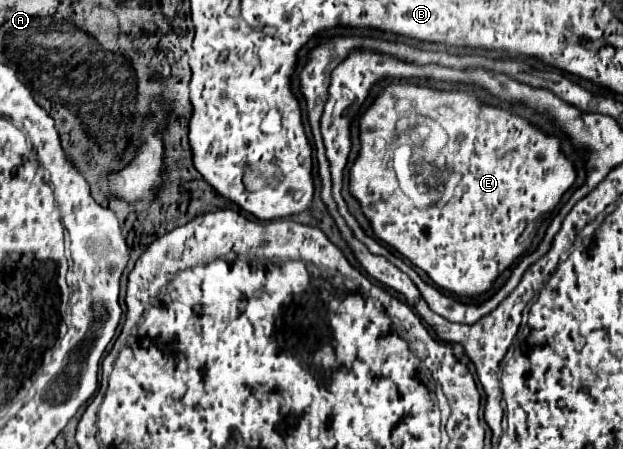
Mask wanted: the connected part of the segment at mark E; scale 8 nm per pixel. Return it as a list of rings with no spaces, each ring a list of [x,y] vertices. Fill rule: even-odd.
[[[404,82],[390,84],[390,86],[384,88],[384,92],[374,100],[374,104],[372,104],[372,106],[364,112],[364,116],[360,118],[360,140],[362,140],[362,150],[360,150],[360,156],[358,156],[358,160],[354,162],[354,166],[352,166],[352,170],[350,170],[350,192],[352,192],[352,196],[360,202],[364,216],[372,222],[372,228],[374,228],[376,236],[378,236],[380,240],[384,240],[386,244],[394,246],[394,248],[396,248],[404,258],[408,258],[414,266],[422,268],[422,270],[432,278],[434,284],[438,284],[440,288],[450,290],[450,292],[454,292],[454,294],[460,294],[460,296],[478,296],[478,294],[486,292],[486,290],[492,286],[492,282],[498,278],[498,274],[500,274],[502,270],[506,270],[506,268],[514,262],[514,258],[518,258],[518,256],[528,248],[530,240],[522,238],[522,232],[524,232],[532,222],[544,220],[544,218],[558,206],[562,194],[564,194],[564,192],[574,184],[574,180],[576,180],[576,170],[574,170],[572,162],[570,162],[566,156],[562,156],[562,152],[560,152],[560,140],[558,140],[556,136],[546,136],[542,130],[530,126],[520,114],[516,114],[516,112],[512,112],[512,110],[488,108],[486,104],[482,104],[482,102],[478,100],[476,91],[472,88],[443,91],[418,88],[416,84],[404,84]],[[404,102],[408,102],[408,106],[414,106],[414,102],[428,102],[428,116],[430,116],[430,118],[436,118],[436,120],[444,126],[444,130],[448,132],[448,144],[446,144],[446,148],[442,150],[442,154],[448,158],[452,170],[458,172],[462,178],[460,178],[460,182],[456,184],[454,196],[452,196],[444,206],[432,206],[432,208],[426,208],[426,210],[416,210],[416,208],[412,206],[412,202],[404,196],[404,192],[400,192],[400,186],[398,186],[398,180],[396,180],[396,176],[394,176],[390,158],[392,158],[392,152],[398,148],[398,136],[396,136],[396,132],[394,132],[394,124],[396,124],[396,120],[400,118],[402,110],[408,108],[408,106],[404,106]]]

